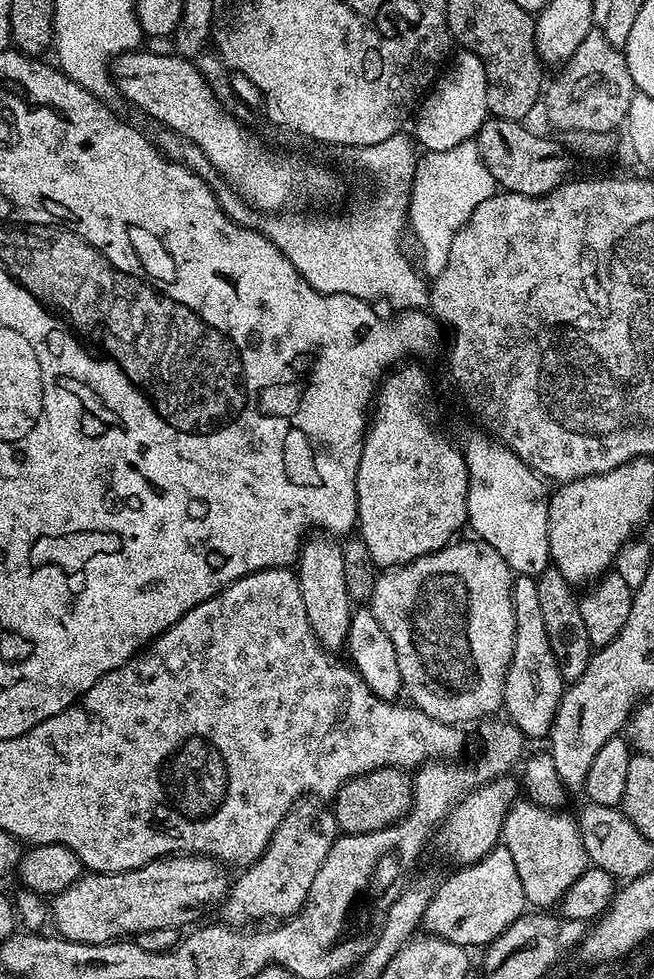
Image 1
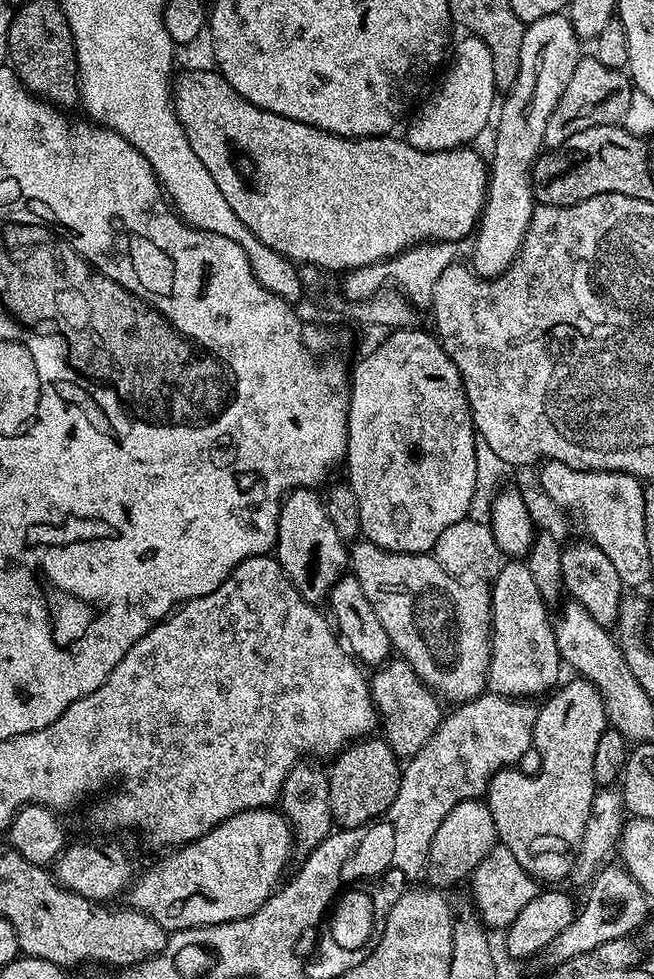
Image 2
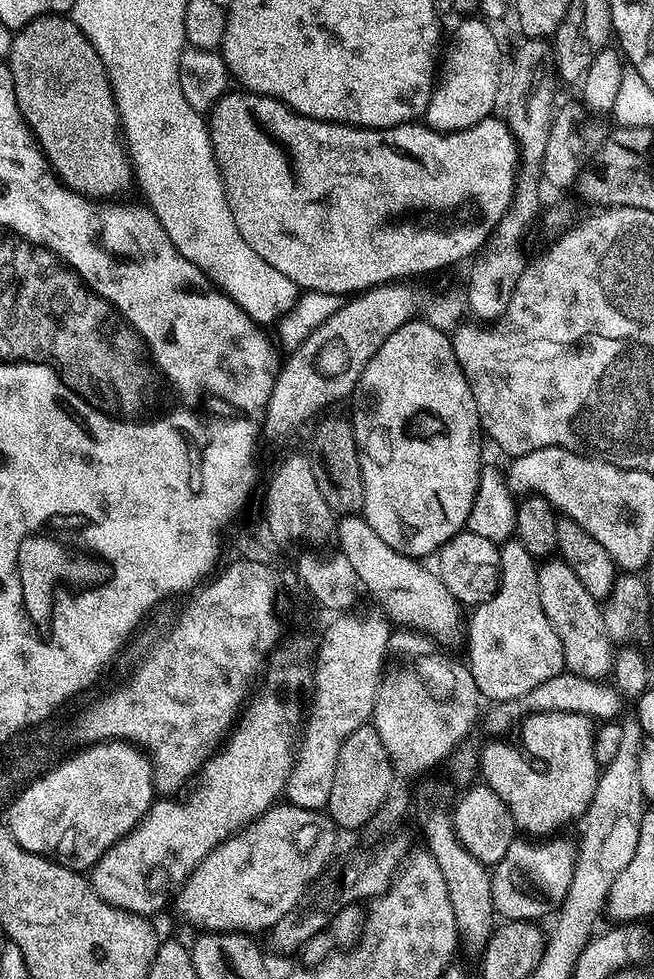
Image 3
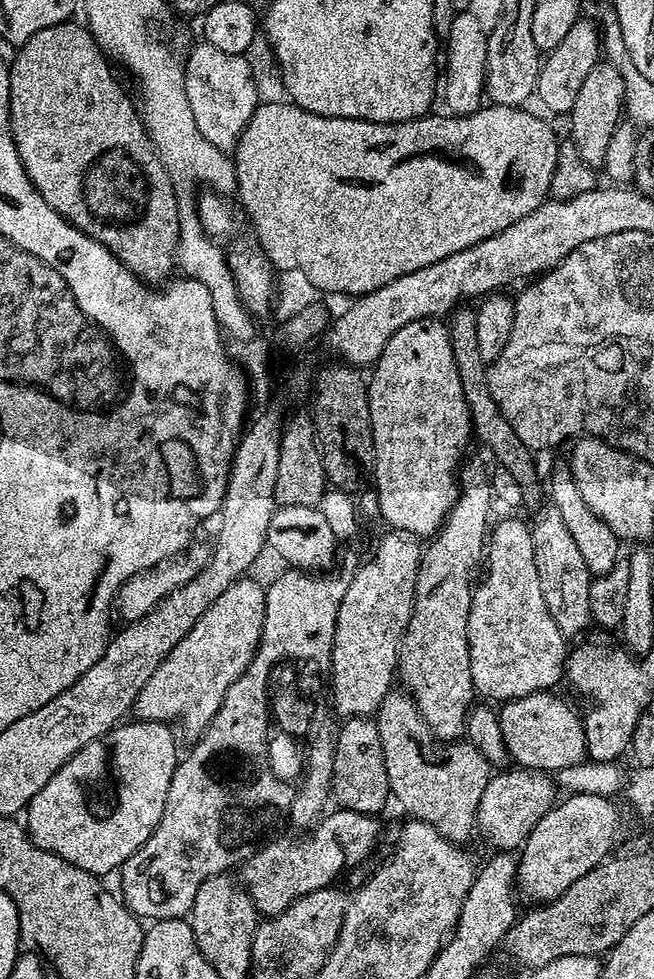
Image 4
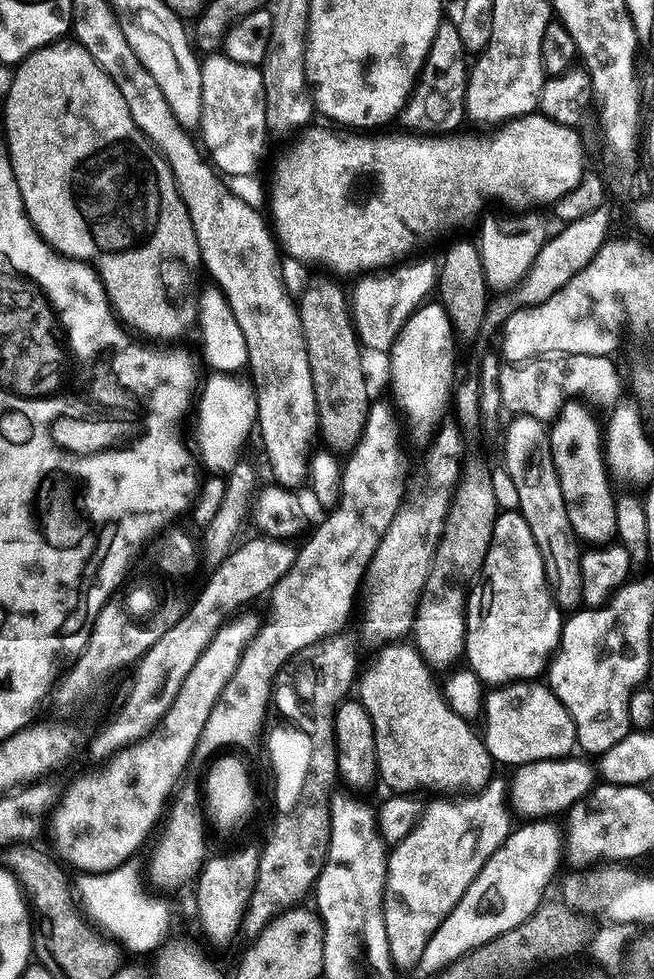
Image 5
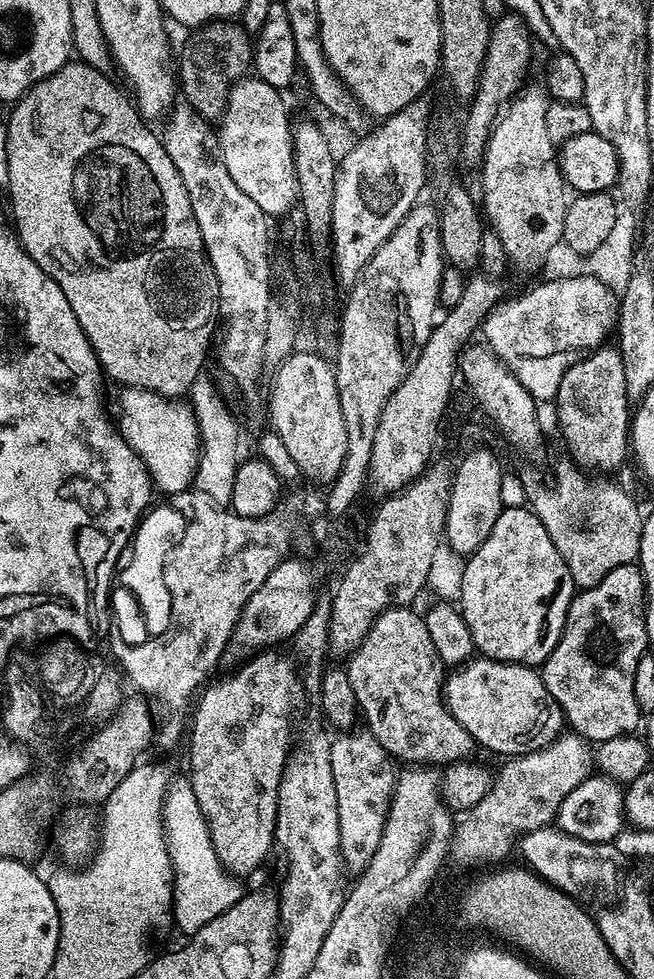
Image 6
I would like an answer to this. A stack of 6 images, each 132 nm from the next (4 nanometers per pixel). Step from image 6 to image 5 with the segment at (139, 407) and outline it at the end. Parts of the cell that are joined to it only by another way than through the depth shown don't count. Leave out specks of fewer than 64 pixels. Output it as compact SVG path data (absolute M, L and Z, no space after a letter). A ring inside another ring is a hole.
M211 373L206 384L201 385L198 402L198 418L196 420L196 449L197 457L204 465L212 470L211 473L227 475L236 467L242 458L240 448L248 431L253 431L256 419L255 389L229 373Z

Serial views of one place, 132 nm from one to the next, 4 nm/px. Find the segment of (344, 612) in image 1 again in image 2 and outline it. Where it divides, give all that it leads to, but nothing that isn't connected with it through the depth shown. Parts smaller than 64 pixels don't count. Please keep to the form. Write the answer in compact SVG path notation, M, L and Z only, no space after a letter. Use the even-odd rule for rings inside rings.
M294 488L285 495L278 514L278 534L276 535L276 546L274 559L282 566L284 573L290 578L292 585L302 594L304 600L311 604L319 605L320 600L327 601L332 594L332 587L345 575L350 564L349 545L340 537L338 530L334 530L334 522L324 509L324 502L319 491L310 488Z

